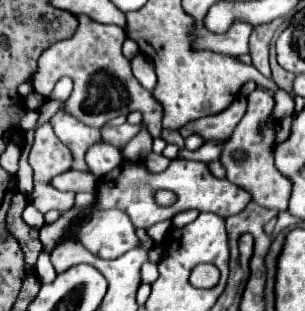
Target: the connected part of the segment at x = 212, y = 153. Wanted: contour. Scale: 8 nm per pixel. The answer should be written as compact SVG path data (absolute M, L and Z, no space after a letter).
M209 141L209 143L205 143L205 145L203 145L201 149L197 149L197 151L181 149L181 151L179 151L179 159L211 163L211 161L217 161L217 159L219 159L219 155L221 155L221 147L223 147L221 141Z

